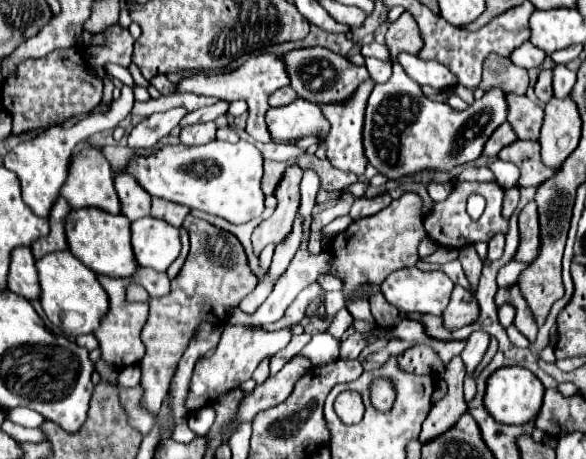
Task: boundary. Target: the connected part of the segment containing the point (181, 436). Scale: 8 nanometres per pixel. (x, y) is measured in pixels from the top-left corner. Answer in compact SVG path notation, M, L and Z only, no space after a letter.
M178 425L176 426L172 439L181 443L189 443L189 441L193 441L197 435L187 427L187 425Z

